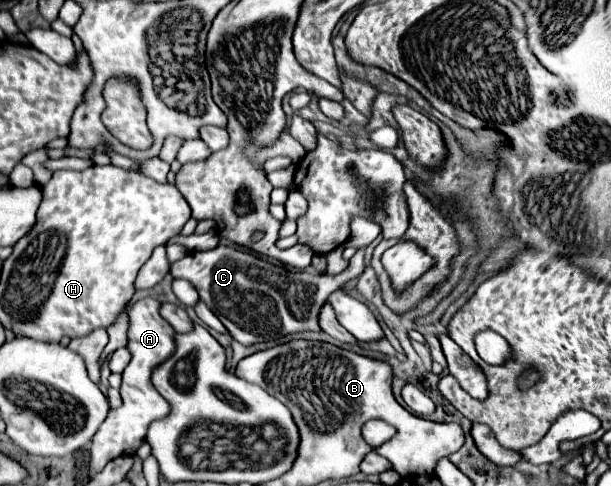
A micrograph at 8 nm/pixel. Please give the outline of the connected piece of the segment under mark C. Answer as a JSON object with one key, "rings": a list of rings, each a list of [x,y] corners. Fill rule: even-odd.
{"rings":[[[218,245],[210,251],[192,251],[184,259],[170,265],[174,279],[186,279],[194,285],[200,299],[224,323],[228,333],[242,345],[252,345],[300,331],[320,331],[318,313],[332,291],[346,281],[356,279],[364,271],[364,249],[358,249],[350,265],[340,275],[312,275],[276,267],[252,253],[240,251],[232,245]]]}

